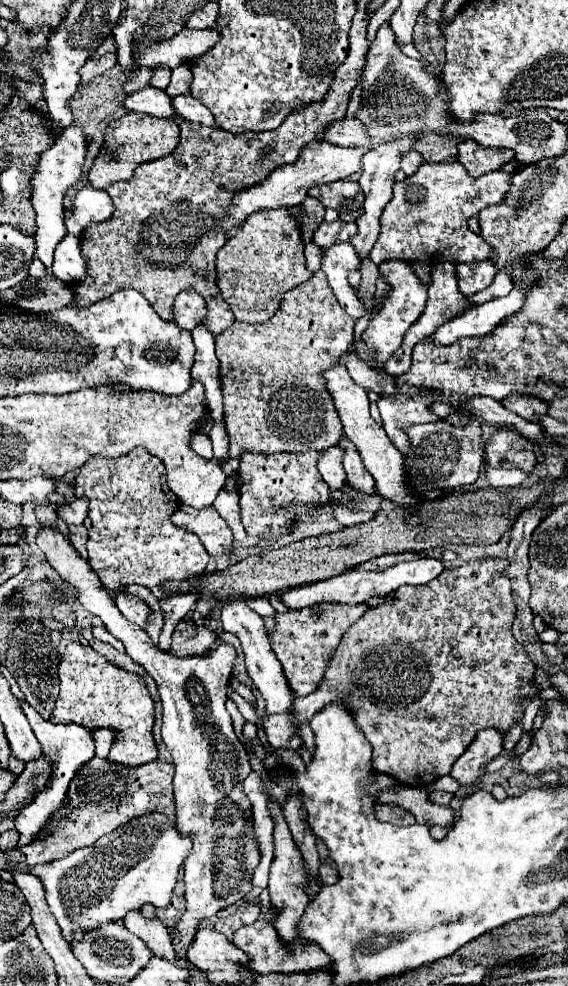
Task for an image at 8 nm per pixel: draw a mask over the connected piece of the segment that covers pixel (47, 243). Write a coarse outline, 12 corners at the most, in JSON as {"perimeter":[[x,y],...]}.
{"perimeter":[[69,125],[33,175],[35,256],[51,268],[67,235],[63,197],[91,139]]}

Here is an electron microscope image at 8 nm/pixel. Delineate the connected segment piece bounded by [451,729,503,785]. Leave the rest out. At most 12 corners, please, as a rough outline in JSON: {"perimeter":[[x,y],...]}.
{"perimeter":[[483,729],[455,761],[451,775],[471,785],[501,753],[501,735]]}

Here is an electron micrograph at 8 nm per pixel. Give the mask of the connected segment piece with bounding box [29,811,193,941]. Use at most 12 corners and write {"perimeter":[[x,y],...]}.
{"perimeter":[[151,811],[35,865],[63,937],[167,907],[193,835]]}

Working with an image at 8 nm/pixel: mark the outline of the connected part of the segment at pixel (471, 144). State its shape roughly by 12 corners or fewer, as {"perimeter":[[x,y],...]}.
{"perimeter":[[475,139],[457,145],[457,159],[471,177],[501,169],[511,149],[483,147]]}

